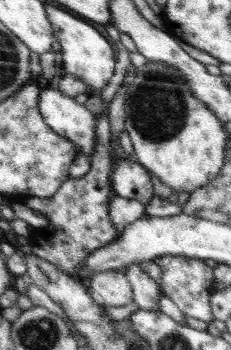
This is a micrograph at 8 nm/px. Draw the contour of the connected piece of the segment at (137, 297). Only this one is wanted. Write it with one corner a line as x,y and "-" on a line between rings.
130,264
123,270
132,287
132,303
139,310
159,311
160,284
141,271
138,264

